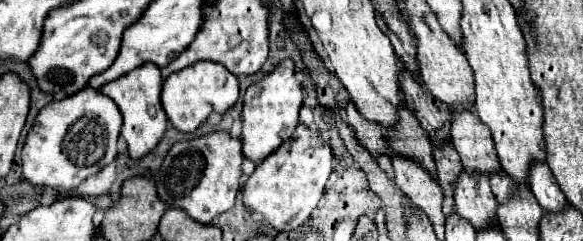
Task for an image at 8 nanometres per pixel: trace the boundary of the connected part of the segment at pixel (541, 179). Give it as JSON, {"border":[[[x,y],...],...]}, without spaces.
{"border":[[[537,164],[537,168],[533,168],[531,176],[529,176],[529,188],[535,194],[537,202],[541,204],[541,208],[545,212],[563,212],[567,208],[567,200],[557,184],[557,180],[553,180],[553,172],[549,172],[547,164]]]}

